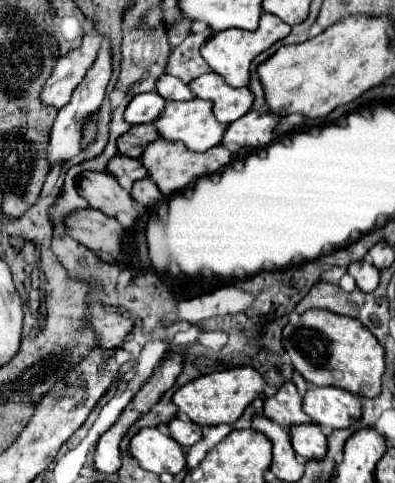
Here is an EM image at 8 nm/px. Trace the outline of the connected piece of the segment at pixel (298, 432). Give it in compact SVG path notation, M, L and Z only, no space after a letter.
M297 425L297 429L289 429L291 433L291 443L293 449L299 457L303 457L305 461L323 461L327 455L327 437L323 435L323 431L317 425Z

